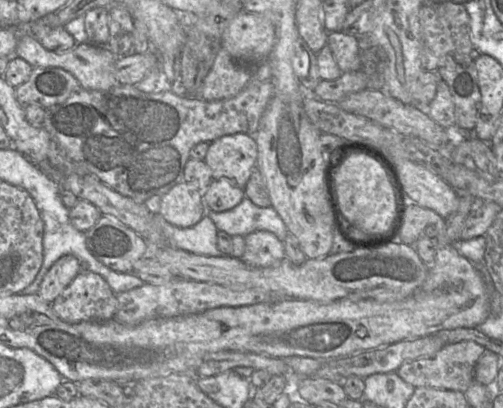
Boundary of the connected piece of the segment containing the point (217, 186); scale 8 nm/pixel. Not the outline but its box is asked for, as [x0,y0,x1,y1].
[203,179,245,212]

